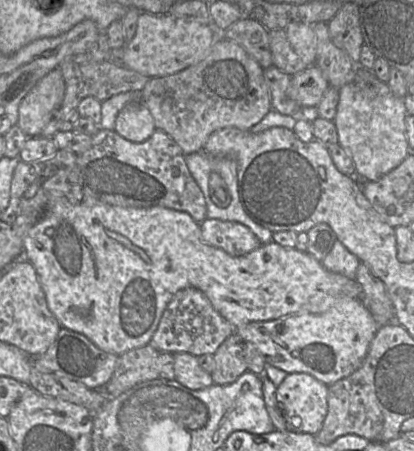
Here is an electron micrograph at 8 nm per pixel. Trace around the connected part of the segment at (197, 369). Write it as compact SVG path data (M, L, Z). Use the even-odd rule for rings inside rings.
M187 352L174 353L174 379L191 390L209 387L212 377L199 365L198 357Z

